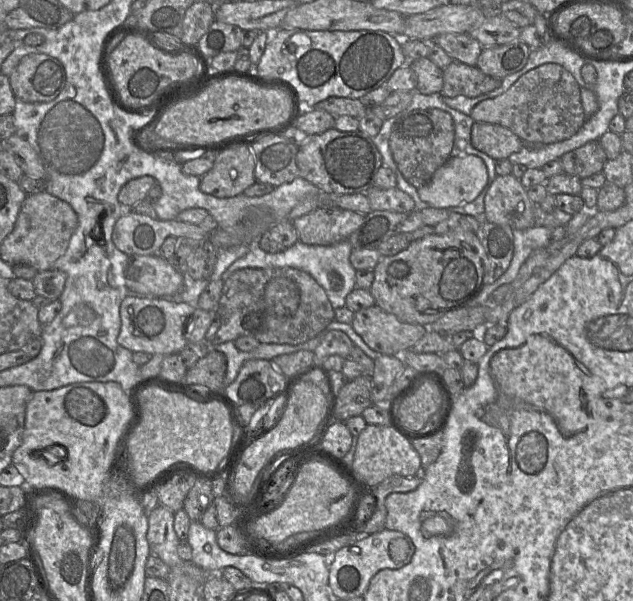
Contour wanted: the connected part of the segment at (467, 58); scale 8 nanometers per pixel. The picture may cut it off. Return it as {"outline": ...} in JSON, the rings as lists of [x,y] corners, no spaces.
{"outline":[[[445,33],[432,42],[440,46],[453,61],[476,66],[483,46],[468,33]]]}

